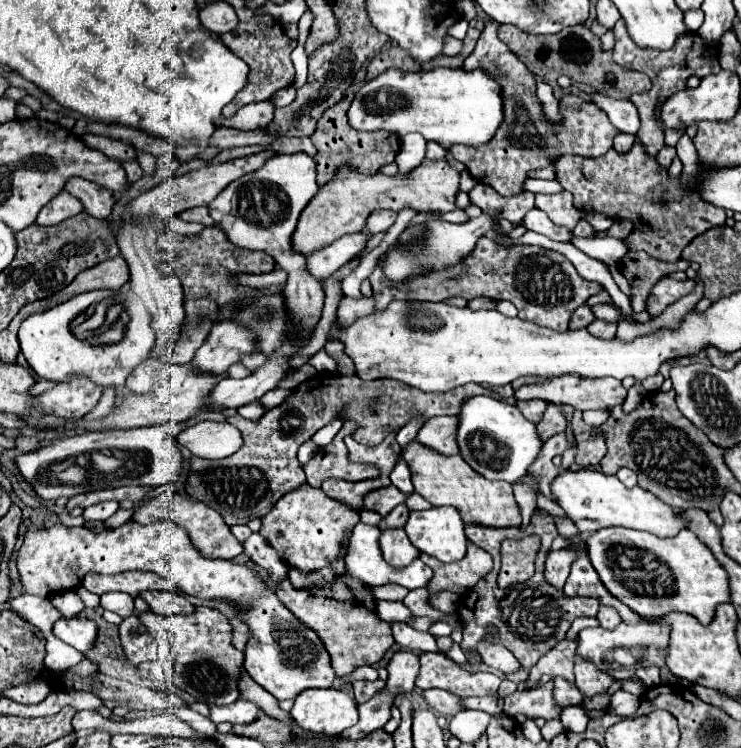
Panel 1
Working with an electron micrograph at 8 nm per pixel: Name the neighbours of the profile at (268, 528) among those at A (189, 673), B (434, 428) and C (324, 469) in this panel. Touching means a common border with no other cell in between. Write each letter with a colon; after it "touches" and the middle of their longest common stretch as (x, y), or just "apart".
A: apart
B: apart
C: touches (312, 486)

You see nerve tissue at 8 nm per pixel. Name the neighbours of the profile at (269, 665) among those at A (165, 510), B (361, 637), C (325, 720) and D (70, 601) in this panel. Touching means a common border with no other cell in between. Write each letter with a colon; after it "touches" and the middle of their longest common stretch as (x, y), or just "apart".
A: touches (187, 534)
B: touches (309, 626)
C: touches (312, 687)
D: touches (62, 592)

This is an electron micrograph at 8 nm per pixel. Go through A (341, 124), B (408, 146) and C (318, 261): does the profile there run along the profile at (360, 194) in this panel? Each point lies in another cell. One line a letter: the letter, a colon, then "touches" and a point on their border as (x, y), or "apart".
A: touches (350, 169)
B: touches (412, 170)
C: touches (334, 241)

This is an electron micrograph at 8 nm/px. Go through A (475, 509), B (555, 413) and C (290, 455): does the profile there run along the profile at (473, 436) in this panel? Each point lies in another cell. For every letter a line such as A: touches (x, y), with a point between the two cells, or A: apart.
A: touches (481, 473)
B: touches (538, 433)
C: touches (465, 401)

